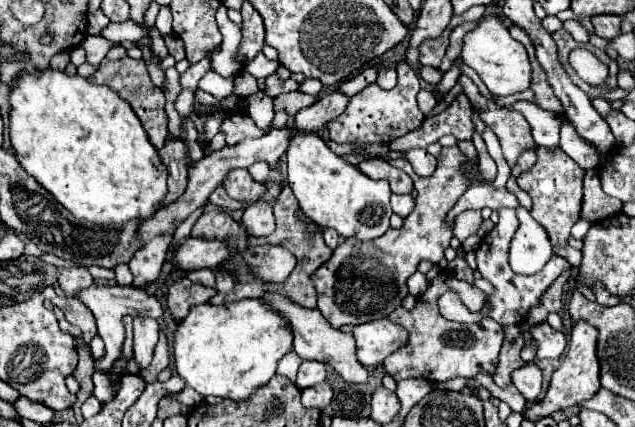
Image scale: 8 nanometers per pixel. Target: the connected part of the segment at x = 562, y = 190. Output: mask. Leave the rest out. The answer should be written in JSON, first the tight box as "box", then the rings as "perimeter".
{"box":[518,148,584,246],"perimeter":[[[536,148],[536,164],[518,176],[518,186],[532,196],[532,218],[540,222],[548,236],[552,238],[552,246],[568,246],[570,228],[580,218],[582,206],[582,178],[584,170],[560,148]]]}

